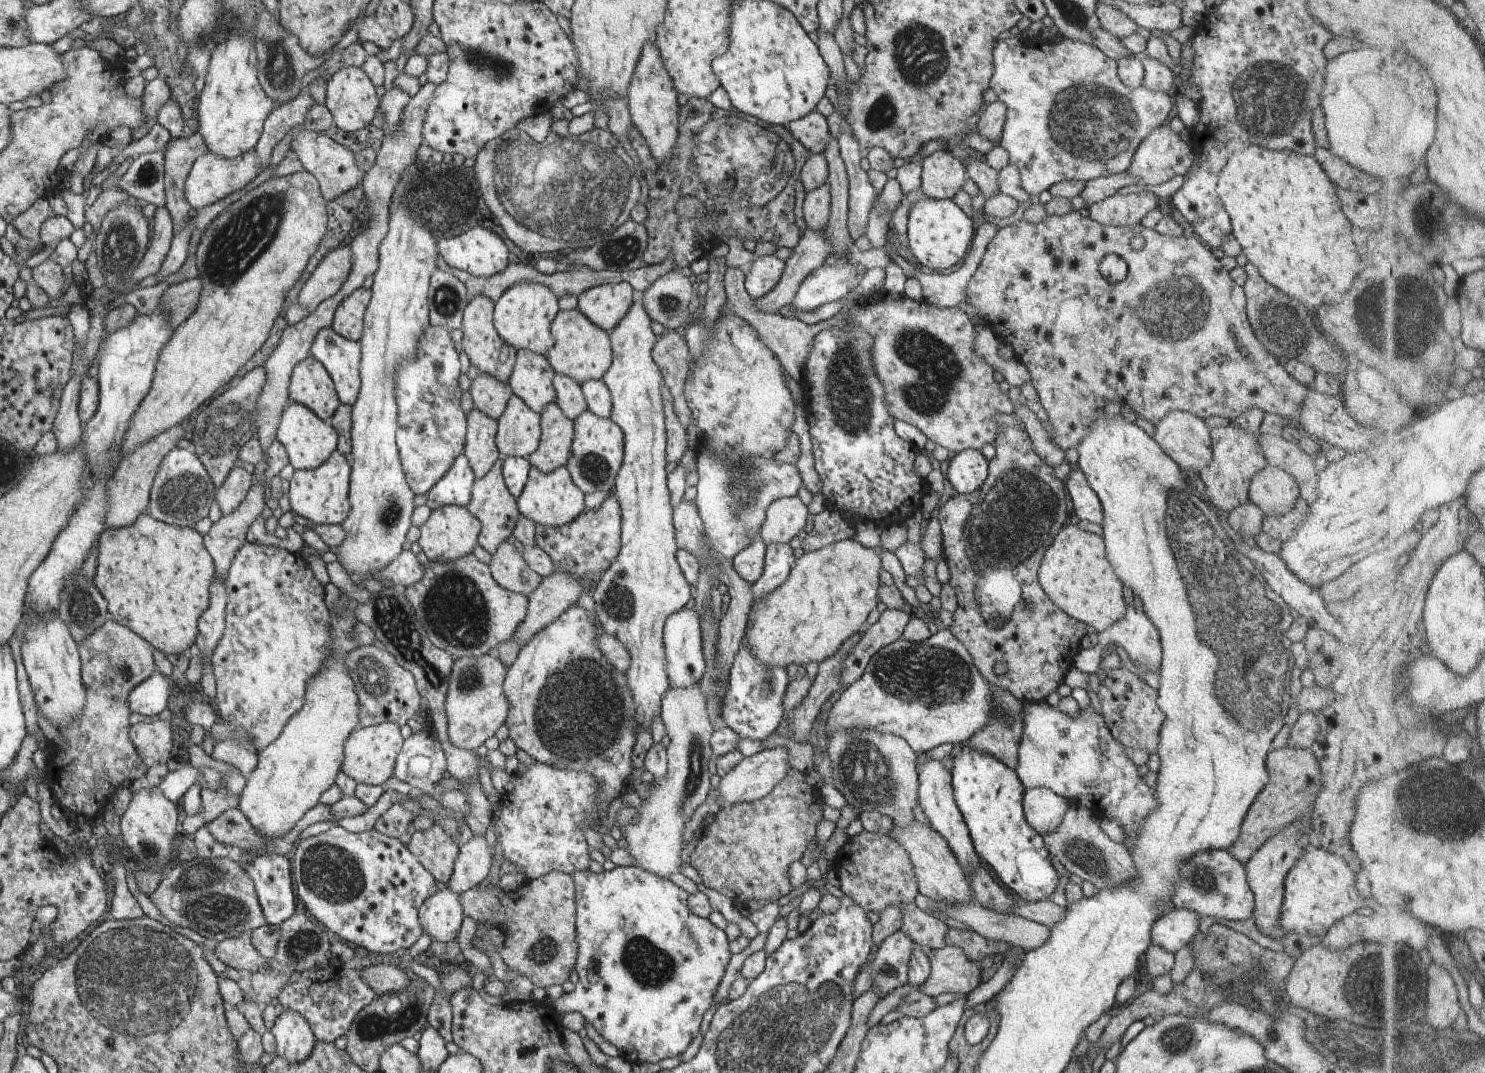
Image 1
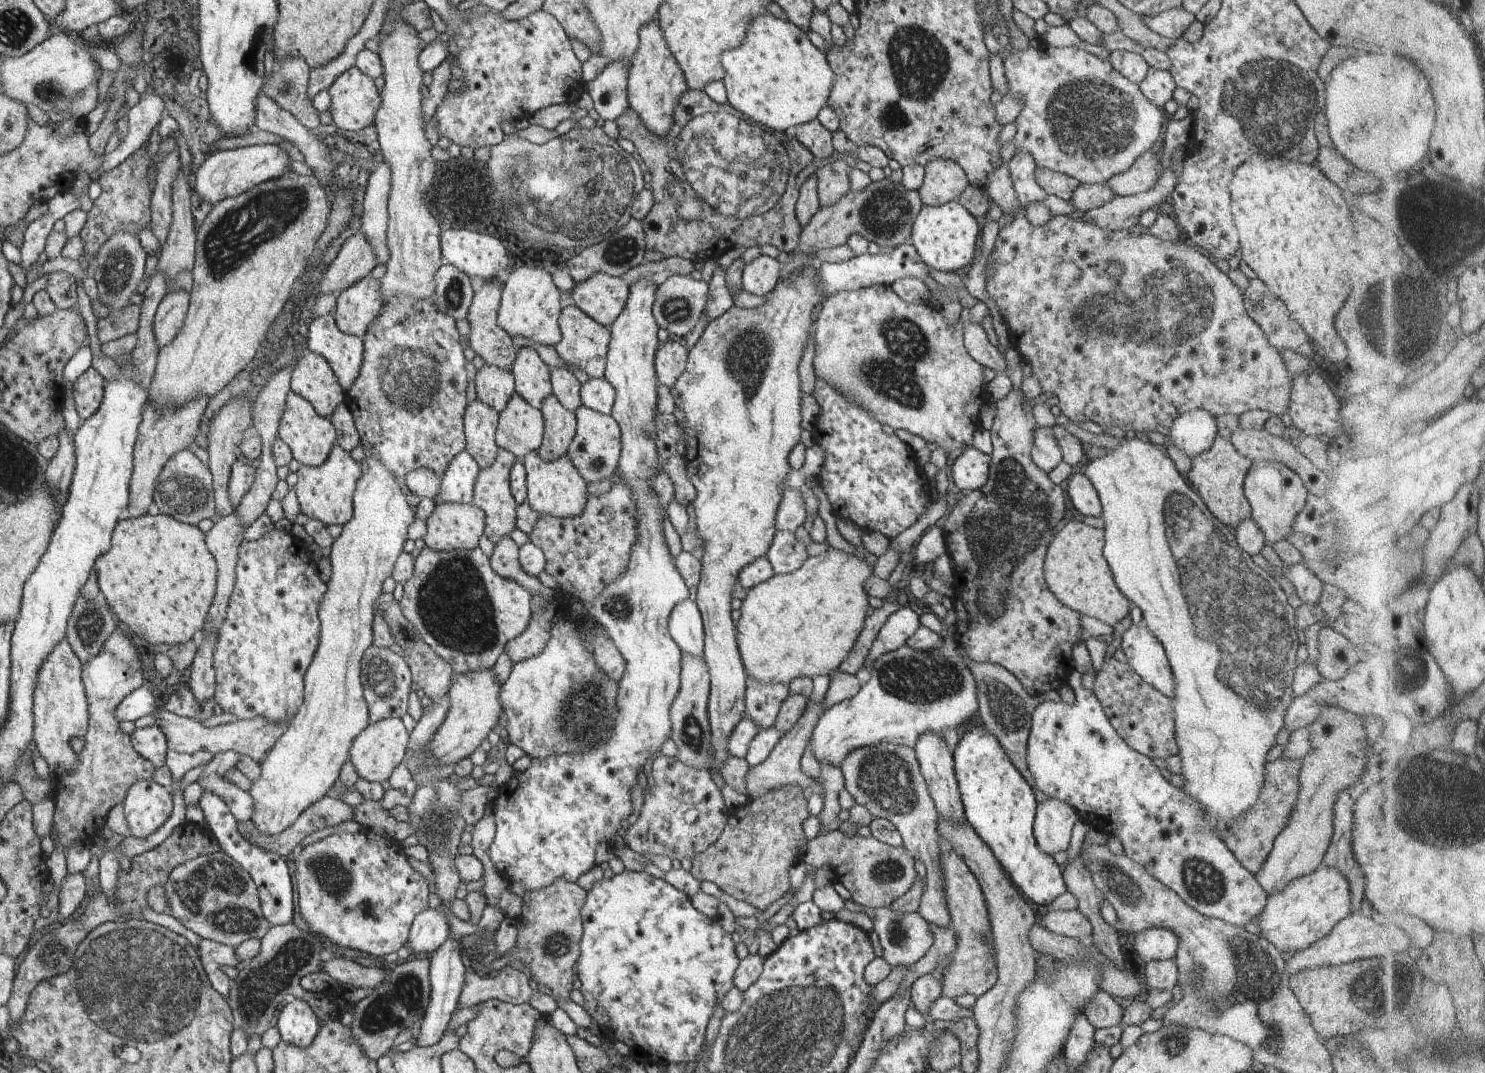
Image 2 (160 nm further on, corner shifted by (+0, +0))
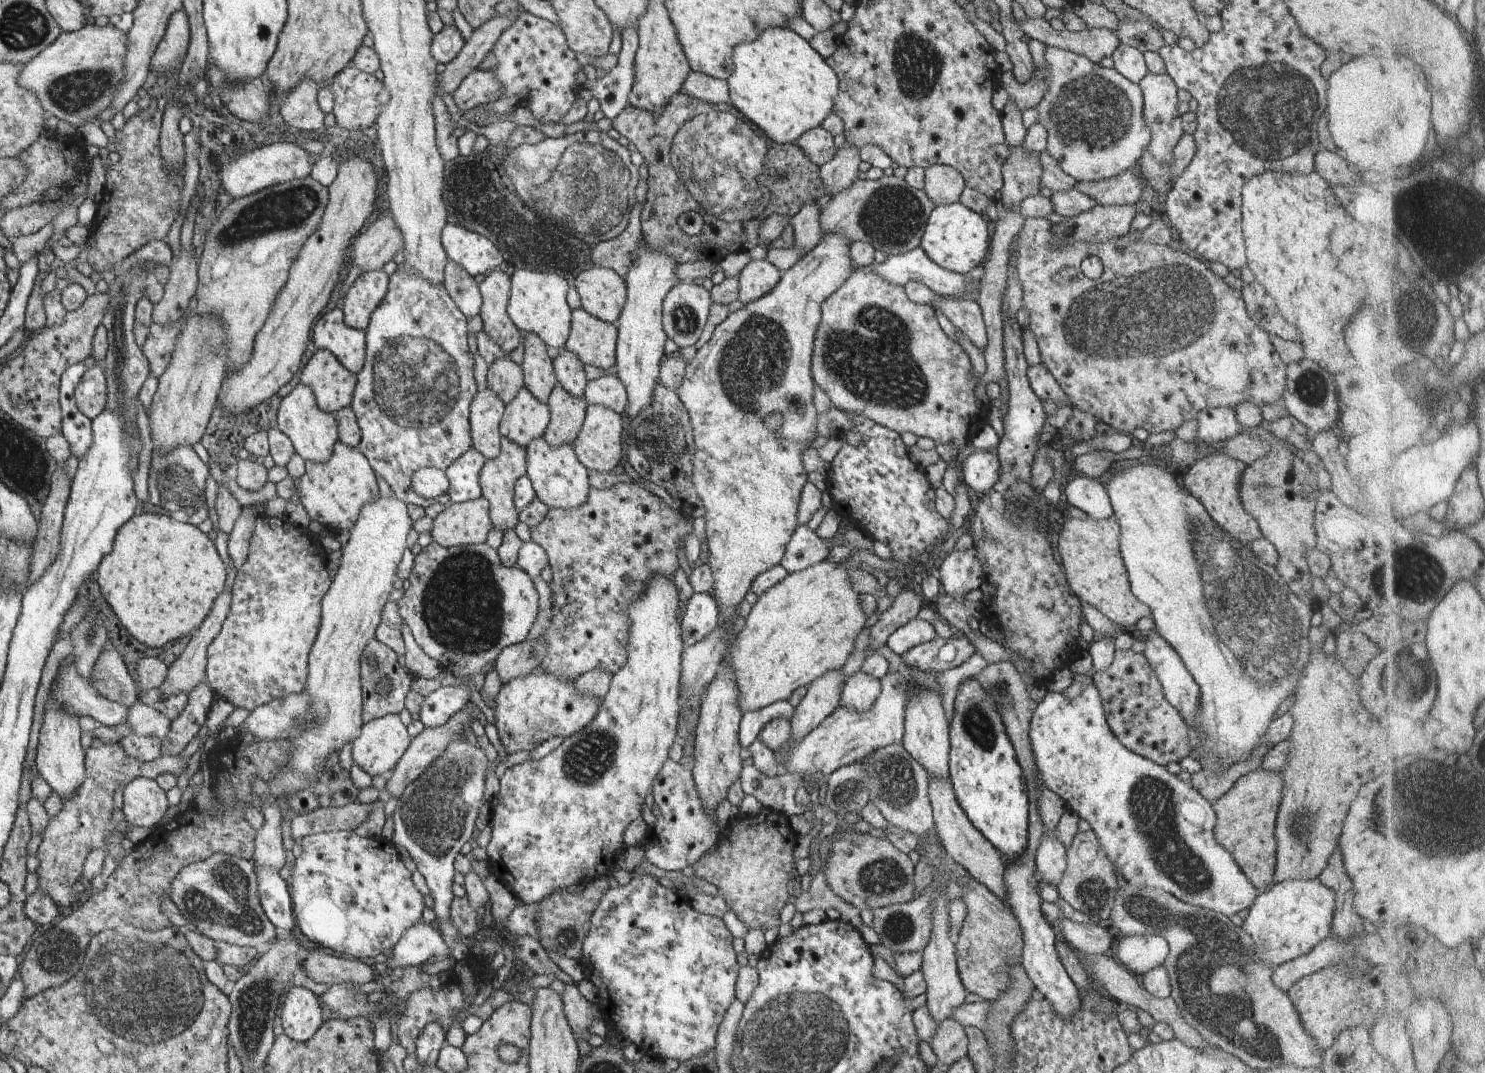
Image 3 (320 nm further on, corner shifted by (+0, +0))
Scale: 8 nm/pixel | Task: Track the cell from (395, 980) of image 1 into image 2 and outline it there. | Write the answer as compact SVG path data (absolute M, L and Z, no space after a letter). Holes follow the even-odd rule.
M333 957L320 964L320 970L326 972L331 978L341 982L342 985L351 984L355 988L371 990L384 980L386 970L375 967L365 967L357 962L341 957Z

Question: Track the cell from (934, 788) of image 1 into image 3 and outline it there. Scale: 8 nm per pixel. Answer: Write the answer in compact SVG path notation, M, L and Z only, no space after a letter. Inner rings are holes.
M918 690L913 694L907 704L905 704L905 722L903 722L904 732L901 738L901 746L910 758L919 764L933 778L947 780L949 778L949 736L947 720L945 720L941 697L937 696L937 691Z

